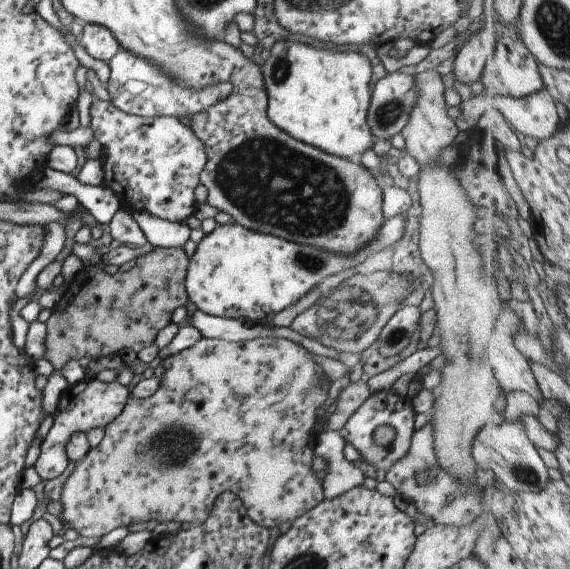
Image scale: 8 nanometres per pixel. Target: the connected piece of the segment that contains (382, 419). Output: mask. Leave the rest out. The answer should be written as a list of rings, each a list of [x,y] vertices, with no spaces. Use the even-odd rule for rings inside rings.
[[[391,389],[380,391],[379,393],[371,394],[366,399],[366,402],[344,422],[344,428],[340,430],[340,434],[342,434],[342,438],[346,443],[352,444],[360,452],[362,462],[388,470],[392,464],[402,460],[410,450],[412,436],[415,433],[415,415],[411,400],[406,400],[406,396],[394,394]],[[380,426],[392,426],[394,428],[396,436],[390,442],[390,446],[382,446],[382,444],[374,442],[374,432]]]

